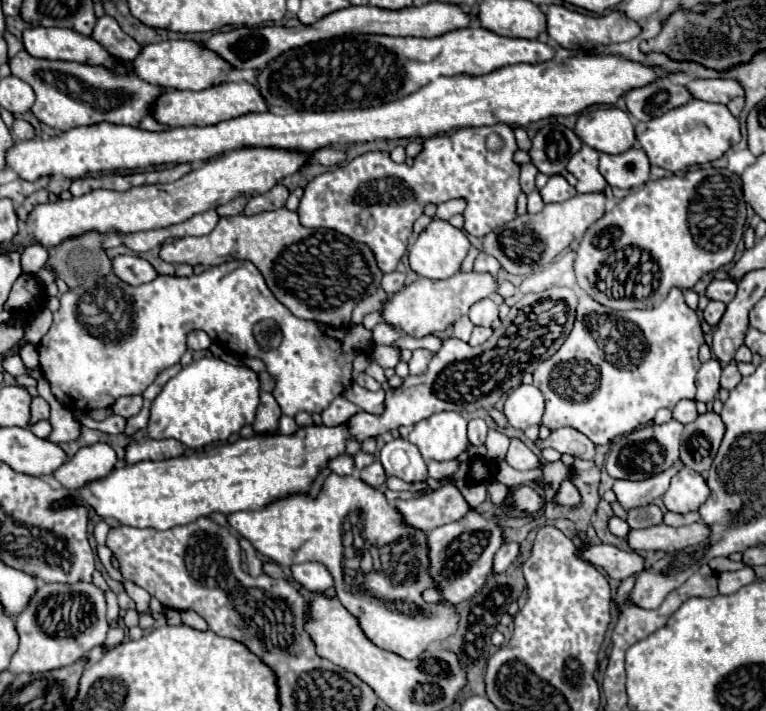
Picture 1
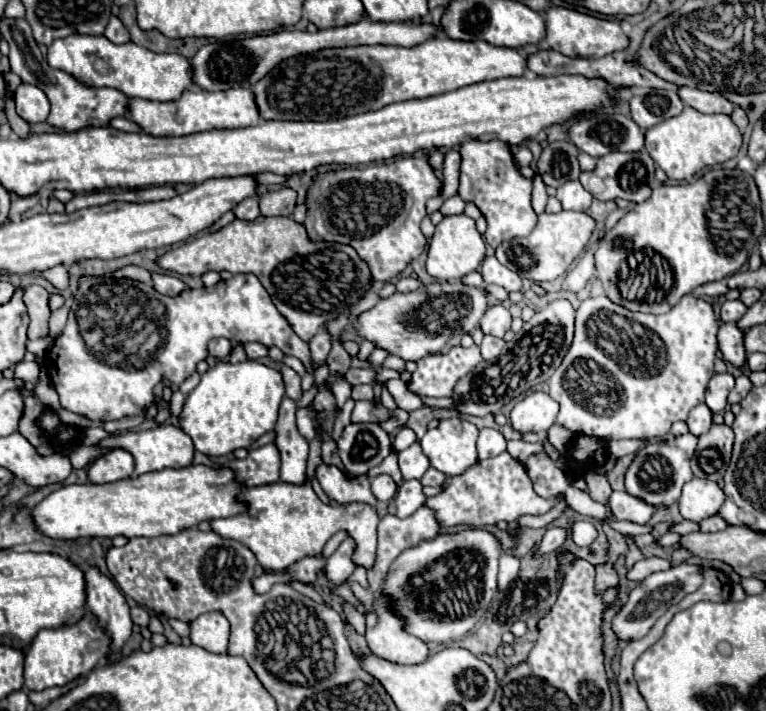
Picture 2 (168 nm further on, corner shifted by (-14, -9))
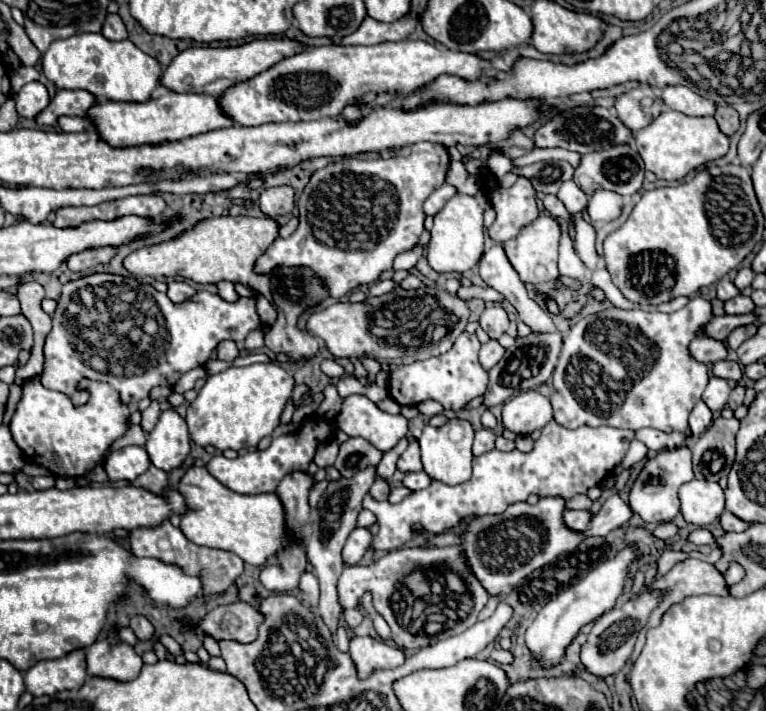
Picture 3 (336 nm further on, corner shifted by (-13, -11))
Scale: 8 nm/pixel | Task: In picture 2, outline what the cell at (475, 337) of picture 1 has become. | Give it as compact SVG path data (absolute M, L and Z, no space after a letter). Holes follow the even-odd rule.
M485 335L480 346L482 358L487 362L496 360L504 348L512 348L512 342L505 342L502 338L498 338L492 335Z

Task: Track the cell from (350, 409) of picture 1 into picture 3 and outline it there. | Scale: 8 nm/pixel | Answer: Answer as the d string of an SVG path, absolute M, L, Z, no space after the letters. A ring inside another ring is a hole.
M349 438L347 442L341 444L339 456L333 466L341 472L343 478L351 478L353 474L357 474L357 470L379 464L381 456L383 454L373 444L365 442L363 438Z

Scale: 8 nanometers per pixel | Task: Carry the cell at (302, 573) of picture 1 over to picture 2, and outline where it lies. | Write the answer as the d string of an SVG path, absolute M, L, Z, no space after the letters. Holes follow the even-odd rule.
M346 538L336 552L326 560L324 566L324 574L328 578L328 582L332 584L342 584L352 572L354 572L354 564L352 564L352 550L354 550L354 540Z

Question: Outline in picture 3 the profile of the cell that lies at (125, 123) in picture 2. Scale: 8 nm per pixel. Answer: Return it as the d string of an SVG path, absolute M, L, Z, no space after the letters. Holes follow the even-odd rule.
M59 116L57 118L57 126L63 132L83 132L83 130L91 130L87 118L73 118L73 116Z

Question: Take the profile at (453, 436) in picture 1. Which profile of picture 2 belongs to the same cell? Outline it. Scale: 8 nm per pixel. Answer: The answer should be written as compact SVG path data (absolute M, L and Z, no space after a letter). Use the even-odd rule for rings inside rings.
M464 418L440 420L438 428L428 430L420 440L430 464L446 476L464 474L476 460L478 428Z

